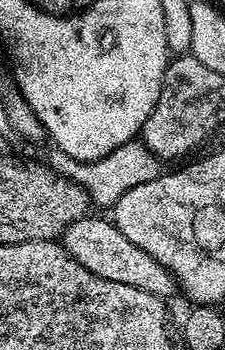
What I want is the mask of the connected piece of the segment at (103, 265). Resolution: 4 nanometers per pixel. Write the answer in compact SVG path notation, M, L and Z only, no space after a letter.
M88 214L72 222L72 226L66 228L66 233L61 236L60 243L68 255L76 258L76 262L80 262L84 270L100 278L108 278L108 282L124 282L124 286L136 286L148 294L159 296L164 302L169 301L169 296L179 291L173 274L164 266L160 266L160 262L156 262L152 254L140 250L136 242L124 238L124 234L120 234L113 219L106 217L105 220L102 216L94 215Z

